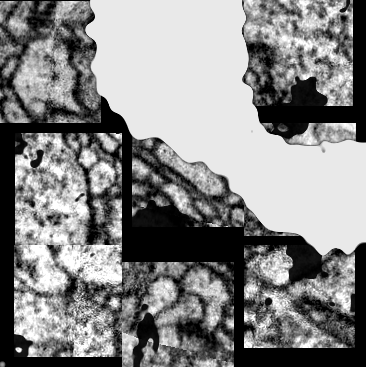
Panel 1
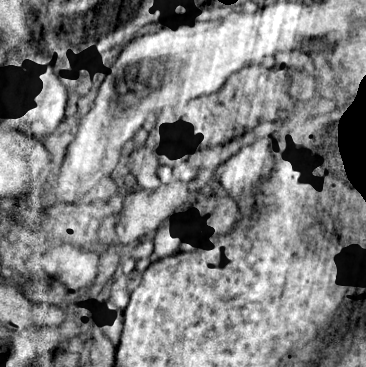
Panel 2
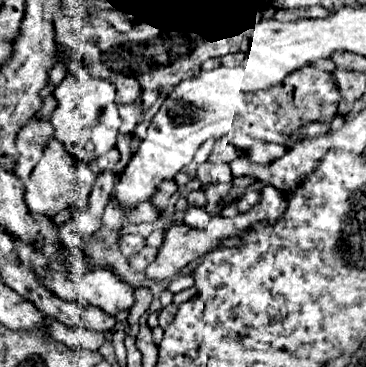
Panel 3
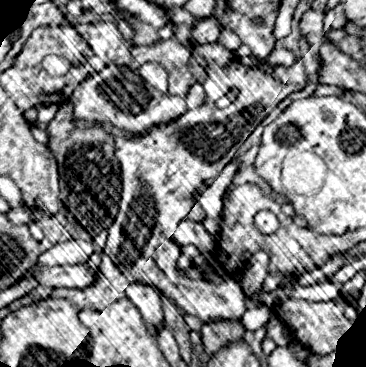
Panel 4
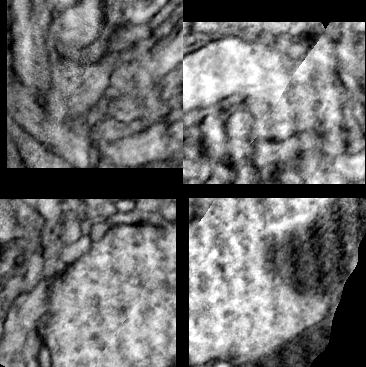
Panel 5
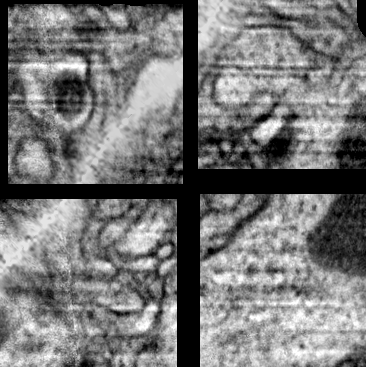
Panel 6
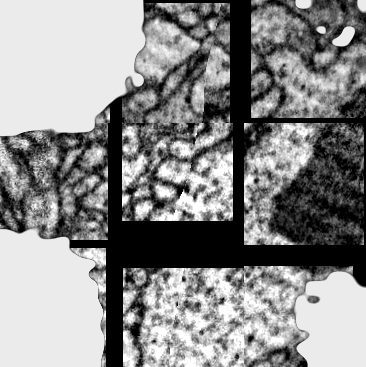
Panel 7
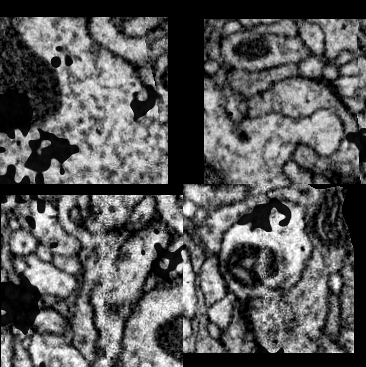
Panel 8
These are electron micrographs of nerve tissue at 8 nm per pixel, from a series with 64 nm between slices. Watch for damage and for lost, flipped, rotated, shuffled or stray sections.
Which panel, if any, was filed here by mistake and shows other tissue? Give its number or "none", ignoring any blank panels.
4

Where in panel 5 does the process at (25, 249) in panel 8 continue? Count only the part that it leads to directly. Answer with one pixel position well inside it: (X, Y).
(157, 101)

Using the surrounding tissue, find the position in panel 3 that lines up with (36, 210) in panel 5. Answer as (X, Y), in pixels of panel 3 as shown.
(100, 331)

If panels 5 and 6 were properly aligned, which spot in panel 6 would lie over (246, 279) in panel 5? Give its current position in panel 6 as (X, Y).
(319, 280)

